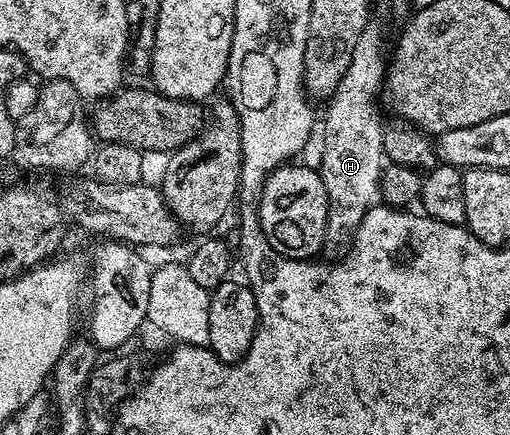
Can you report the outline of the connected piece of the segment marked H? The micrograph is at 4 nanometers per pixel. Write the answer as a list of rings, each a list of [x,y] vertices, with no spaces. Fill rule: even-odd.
[[[368,19],[368,22],[357,36],[354,44],[353,56],[350,57],[350,66],[346,69],[345,76],[339,82],[330,100],[329,108],[325,116],[325,128],[323,130],[323,152],[318,172],[325,186],[327,210],[326,210],[326,236],[324,238],[324,255],[331,260],[337,260],[346,255],[347,245],[352,241],[356,227],[367,215],[371,207],[380,201],[379,186],[380,176],[385,165],[383,153],[383,120],[377,116],[375,98],[382,91],[386,81],[387,58],[383,56],[383,26],[376,21]]]

